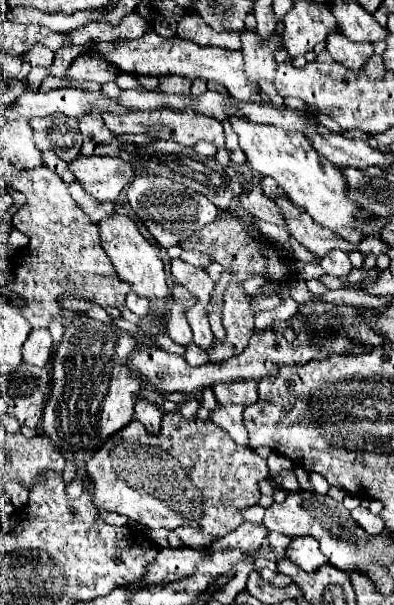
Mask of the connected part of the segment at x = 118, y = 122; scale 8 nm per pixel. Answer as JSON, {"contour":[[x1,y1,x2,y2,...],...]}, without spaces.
{"contour":[[155,109,155,111,131,111,122,115,115,115,113,113,103,113,103,121,105,125,117,133,117,135,127,135,127,133,151,133,157,135,161,139,167,141,175,141,187,147,193,147,197,141,209,141,215,143,217,147,225,145,225,133,223,133,223,125,207,115,195,113,193,109,185,109,185,111,175,111,175,109]]}

